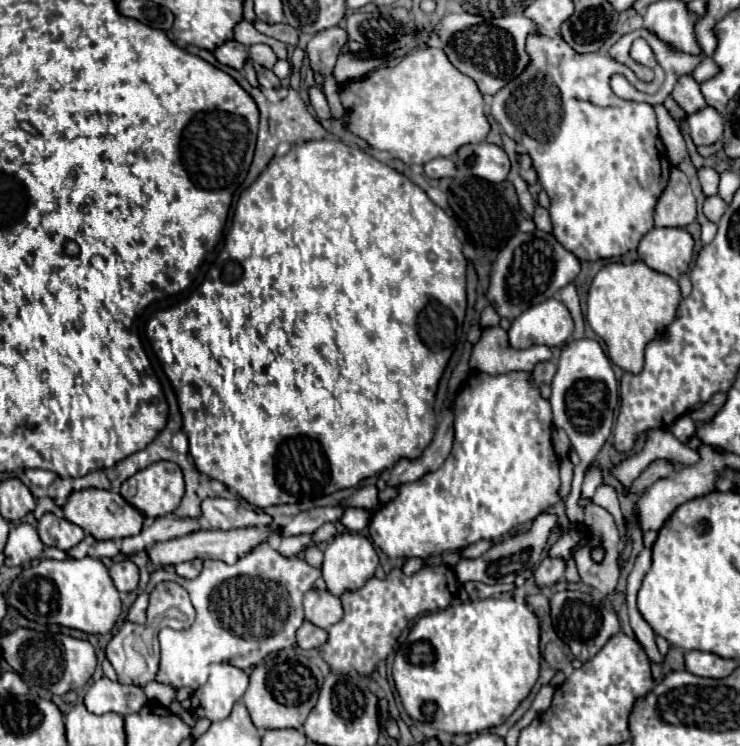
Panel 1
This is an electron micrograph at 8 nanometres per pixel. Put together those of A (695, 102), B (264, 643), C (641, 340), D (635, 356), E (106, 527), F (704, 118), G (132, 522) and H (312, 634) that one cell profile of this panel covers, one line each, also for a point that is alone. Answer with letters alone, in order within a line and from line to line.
A
B
C D
E G
F
H

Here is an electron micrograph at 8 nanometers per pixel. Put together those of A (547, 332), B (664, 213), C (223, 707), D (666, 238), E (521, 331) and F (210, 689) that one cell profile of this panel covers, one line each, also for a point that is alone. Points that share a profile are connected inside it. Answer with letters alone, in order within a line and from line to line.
A E
B
C F
D

